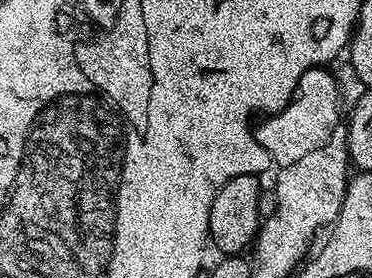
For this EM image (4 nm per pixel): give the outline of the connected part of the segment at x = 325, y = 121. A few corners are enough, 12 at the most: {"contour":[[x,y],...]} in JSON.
{"contour":[[310,68],[280,112],[255,128],[277,167],[339,126],[337,76]]}

